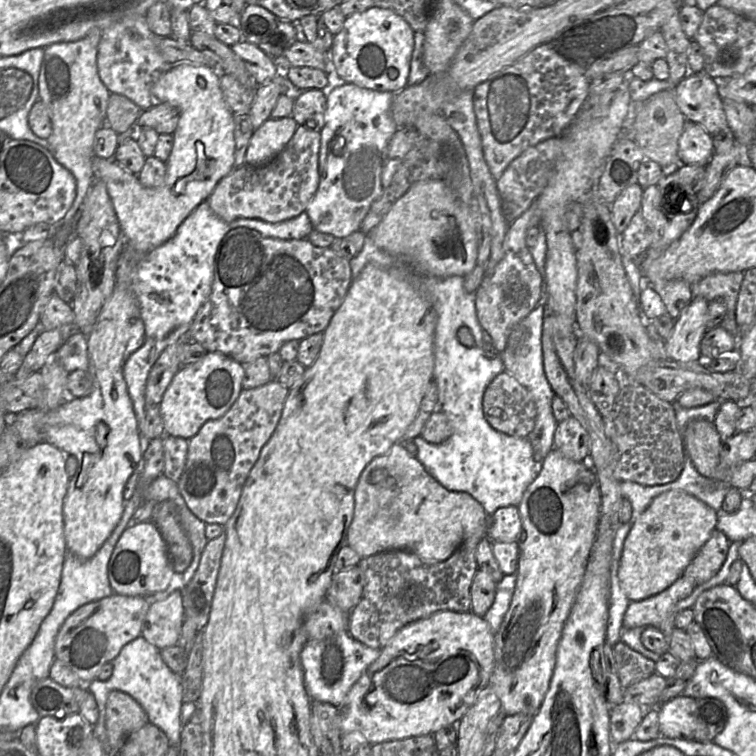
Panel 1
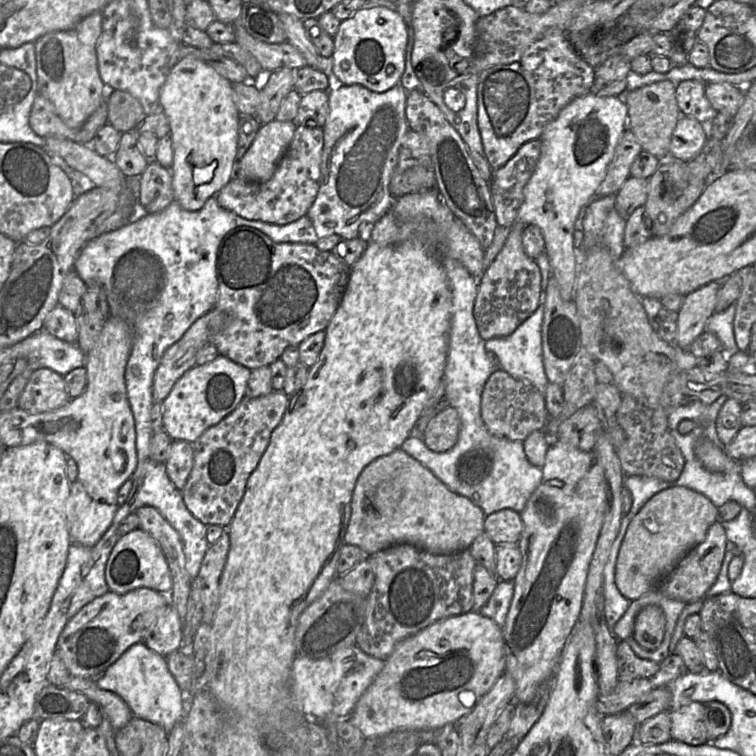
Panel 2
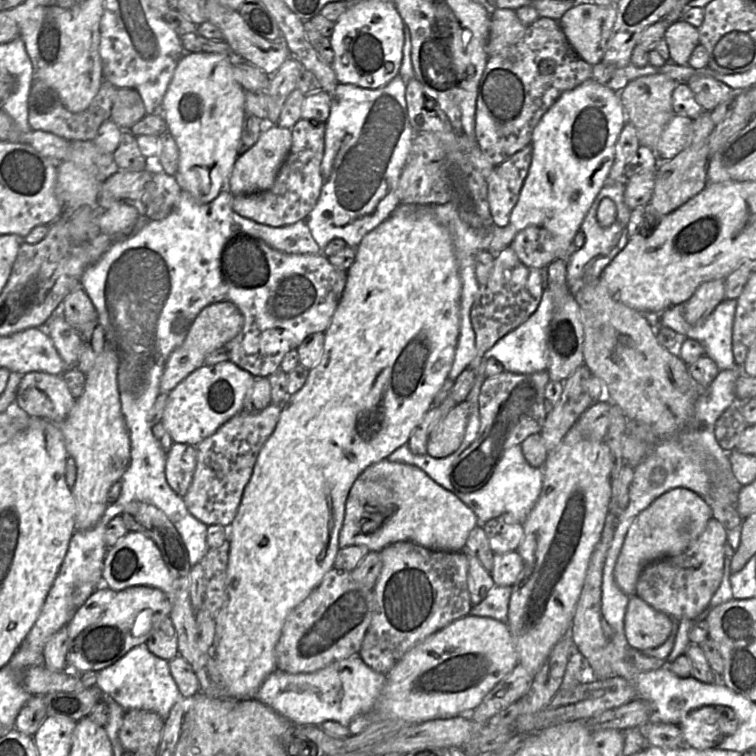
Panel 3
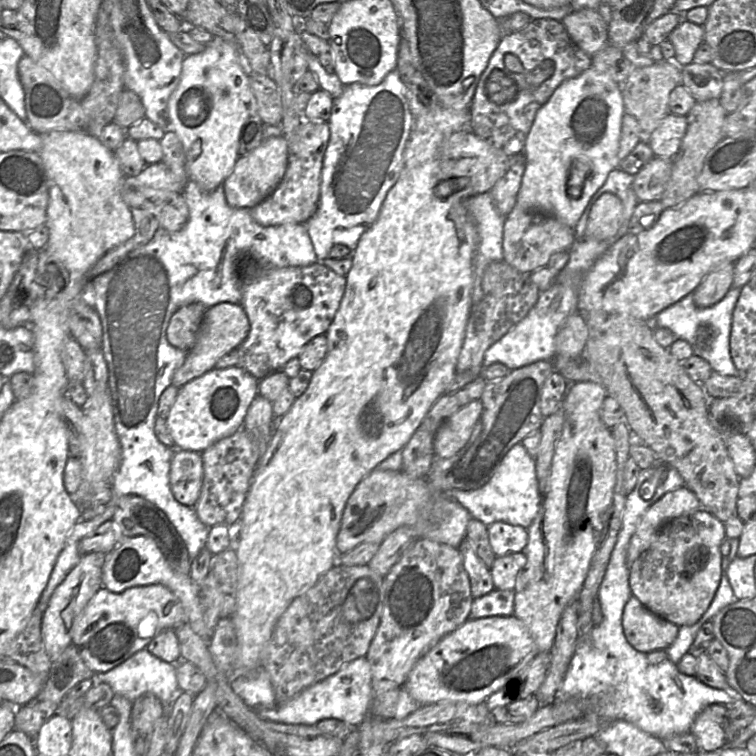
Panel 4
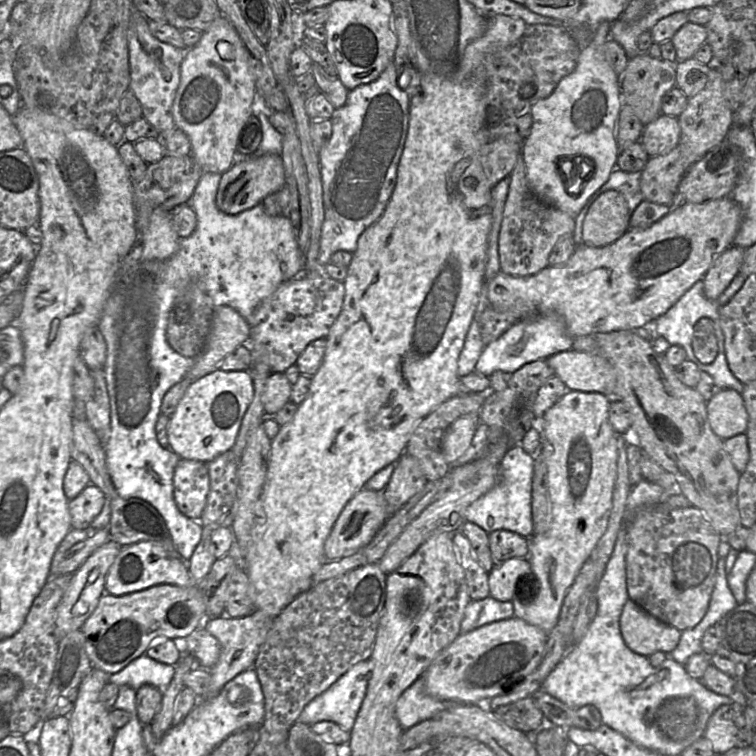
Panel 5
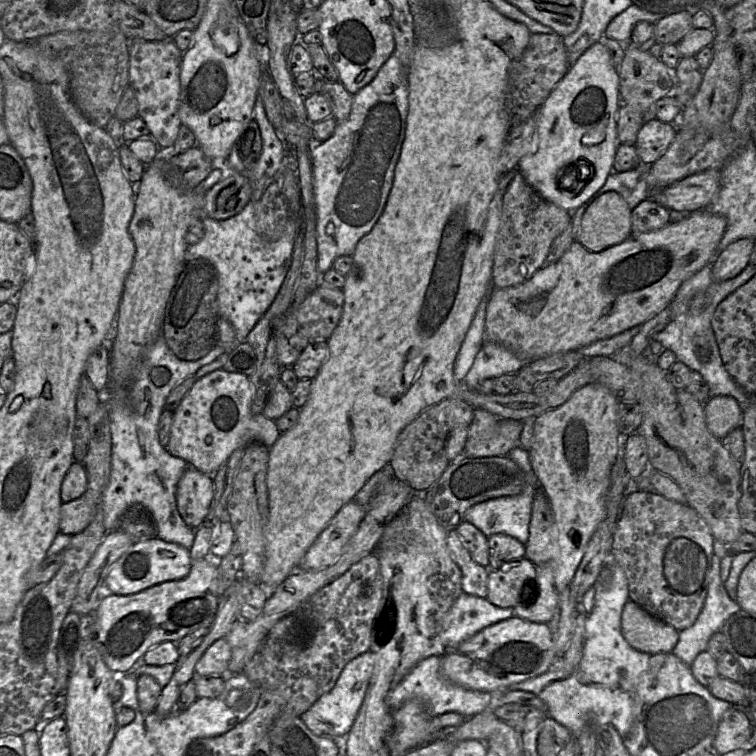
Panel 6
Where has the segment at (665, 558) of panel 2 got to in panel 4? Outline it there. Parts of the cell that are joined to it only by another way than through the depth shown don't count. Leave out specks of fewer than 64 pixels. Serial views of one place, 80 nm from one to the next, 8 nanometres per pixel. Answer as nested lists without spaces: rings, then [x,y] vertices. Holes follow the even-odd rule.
[[[687,487],[666,493],[641,517],[628,551],[628,567],[655,541],[658,532],[669,522],[703,508],[697,496]]]

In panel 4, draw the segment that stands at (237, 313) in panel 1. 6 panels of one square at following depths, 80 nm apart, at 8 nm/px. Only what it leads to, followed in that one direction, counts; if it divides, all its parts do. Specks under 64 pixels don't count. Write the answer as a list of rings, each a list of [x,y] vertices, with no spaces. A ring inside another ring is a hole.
[[[249,252],[234,260],[234,275],[241,291],[240,305],[244,309],[250,329],[246,339],[238,347],[239,366],[259,382],[269,374],[281,371],[292,358],[297,358],[305,345],[318,335],[325,335],[345,291],[345,276],[338,275],[323,262],[317,261],[305,267],[276,268],[258,261]]]

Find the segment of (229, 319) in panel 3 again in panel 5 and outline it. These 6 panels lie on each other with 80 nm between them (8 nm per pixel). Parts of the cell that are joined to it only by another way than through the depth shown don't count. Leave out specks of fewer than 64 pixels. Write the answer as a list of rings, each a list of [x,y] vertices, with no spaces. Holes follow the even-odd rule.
[[[216,306],[206,346],[185,378],[197,380],[219,368],[228,354],[248,342],[249,335],[248,322],[236,310],[229,306]]]

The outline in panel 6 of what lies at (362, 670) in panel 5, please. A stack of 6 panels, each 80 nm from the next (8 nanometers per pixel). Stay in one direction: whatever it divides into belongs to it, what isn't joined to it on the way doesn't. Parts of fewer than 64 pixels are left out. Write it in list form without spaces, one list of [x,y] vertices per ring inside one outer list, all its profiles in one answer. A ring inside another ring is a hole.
[[[370,650],[352,659],[343,668],[332,690],[321,696],[310,708],[318,718],[332,727],[338,738],[347,736],[357,717],[373,675],[374,665],[375,656]]]

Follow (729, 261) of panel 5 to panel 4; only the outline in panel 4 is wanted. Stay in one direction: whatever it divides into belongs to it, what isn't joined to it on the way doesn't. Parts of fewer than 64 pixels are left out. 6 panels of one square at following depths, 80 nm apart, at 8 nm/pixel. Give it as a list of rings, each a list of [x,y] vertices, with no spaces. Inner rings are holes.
[[[727,263],[709,273],[693,291],[694,303],[699,308],[715,305],[732,288],[735,263]]]

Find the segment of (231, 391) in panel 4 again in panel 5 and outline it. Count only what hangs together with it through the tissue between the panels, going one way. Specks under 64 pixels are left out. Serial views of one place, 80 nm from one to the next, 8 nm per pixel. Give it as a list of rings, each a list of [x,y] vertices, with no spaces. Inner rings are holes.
[[[217,368],[193,380],[170,416],[169,449],[181,459],[202,462],[209,462],[231,450],[253,396],[254,387],[249,371],[224,371]]]

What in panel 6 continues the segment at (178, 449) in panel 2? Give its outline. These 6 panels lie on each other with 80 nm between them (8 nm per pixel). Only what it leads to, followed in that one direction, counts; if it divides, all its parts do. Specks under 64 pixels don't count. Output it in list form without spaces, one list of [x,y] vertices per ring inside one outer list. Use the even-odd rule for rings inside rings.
[[[188,467],[180,478],[176,501],[184,522],[197,529],[210,512],[214,497],[213,475]]]

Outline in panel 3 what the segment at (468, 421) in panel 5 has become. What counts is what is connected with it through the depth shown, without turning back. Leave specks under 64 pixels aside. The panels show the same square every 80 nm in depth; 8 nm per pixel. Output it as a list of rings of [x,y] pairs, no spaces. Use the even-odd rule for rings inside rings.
[[[463,401],[452,408],[434,427],[427,442],[427,454],[435,458],[445,458],[461,445],[468,419],[470,405]]]

